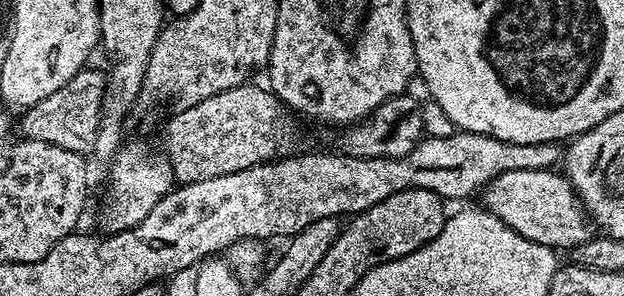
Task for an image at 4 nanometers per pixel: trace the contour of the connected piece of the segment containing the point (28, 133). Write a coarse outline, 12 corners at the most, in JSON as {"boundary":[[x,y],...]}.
{"boundary":[[88,66],[17,120],[24,140],[83,154],[105,91]]}

